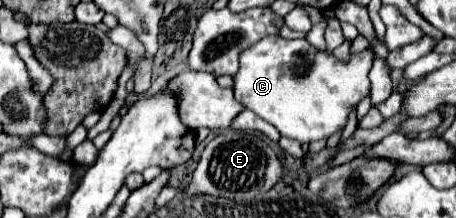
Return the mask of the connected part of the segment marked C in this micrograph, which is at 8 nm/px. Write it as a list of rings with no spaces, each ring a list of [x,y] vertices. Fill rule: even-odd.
[[[268,35],[240,55],[240,69],[234,77],[234,95],[236,99],[250,111],[254,111],[264,121],[272,123],[282,137],[312,143],[320,139],[328,139],[334,133],[342,131],[348,123],[350,113],[358,107],[358,103],[370,93],[368,73],[372,69],[374,55],[368,49],[360,53],[350,51],[350,61],[340,61],[334,53],[322,51],[308,43],[306,39],[284,39],[280,35]]]

